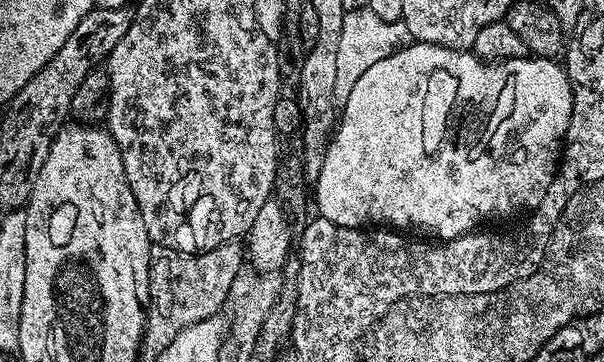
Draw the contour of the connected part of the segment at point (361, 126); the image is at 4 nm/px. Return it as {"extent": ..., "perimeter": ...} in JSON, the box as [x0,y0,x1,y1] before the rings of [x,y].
{"extent":[315,43,573,239],"perimeter":[[[410,43],[405,48],[387,55],[387,59],[379,59],[379,63],[367,67],[367,71],[359,75],[355,87],[351,87],[351,95],[347,95],[340,110],[336,132],[326,147],[322,171],[315,182],[316,212],[331,223],[352,229],[388,227],[393,231],[409,231],[412,225],[418,225],[421,229],[430,229],[431,232],[445,237],[441,239],[452,239],[462,237],[464,233],[474,232],[480,226],[477,225],[480,221],[489,221],[492,217],[509,217],[512,213],[523,212],[524,209],[537,209],[539,203],[543,203],[543,195],[547,195],[547,187],[551,187],[557,175],[567,127],[571,123],[572,106],[573,88],[564,68],[556,60],[530,55],[490,63],[481,60],[472,51]]]}

